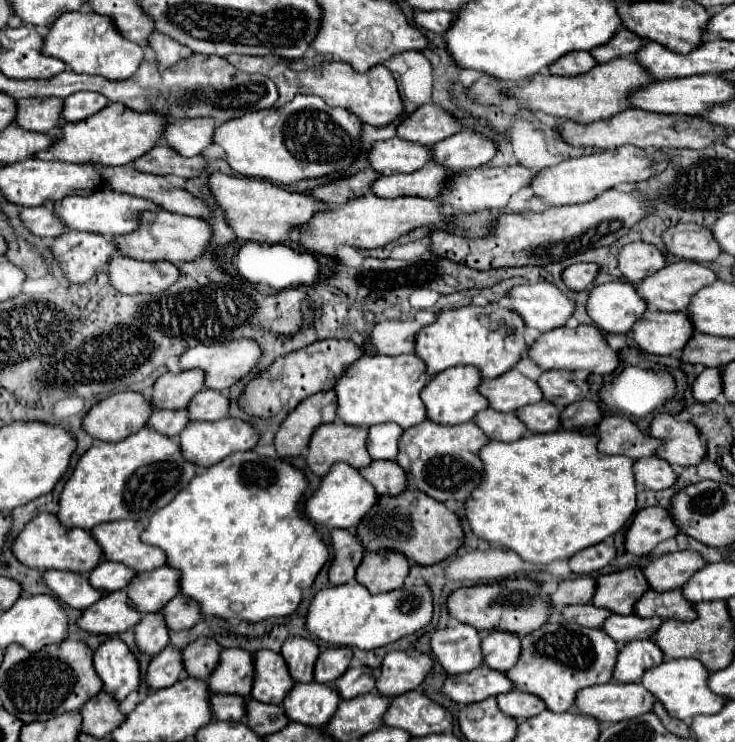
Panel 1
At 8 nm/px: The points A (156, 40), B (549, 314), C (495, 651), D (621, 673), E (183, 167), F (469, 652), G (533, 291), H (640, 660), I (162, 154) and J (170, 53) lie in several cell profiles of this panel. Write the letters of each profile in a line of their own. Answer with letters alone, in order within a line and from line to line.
A J
B G
C
D H
E I
F

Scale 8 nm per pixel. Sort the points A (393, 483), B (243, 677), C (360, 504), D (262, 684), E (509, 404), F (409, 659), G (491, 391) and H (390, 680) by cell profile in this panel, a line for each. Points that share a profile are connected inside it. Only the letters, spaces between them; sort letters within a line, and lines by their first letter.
A
B
C
D
E G
F H

